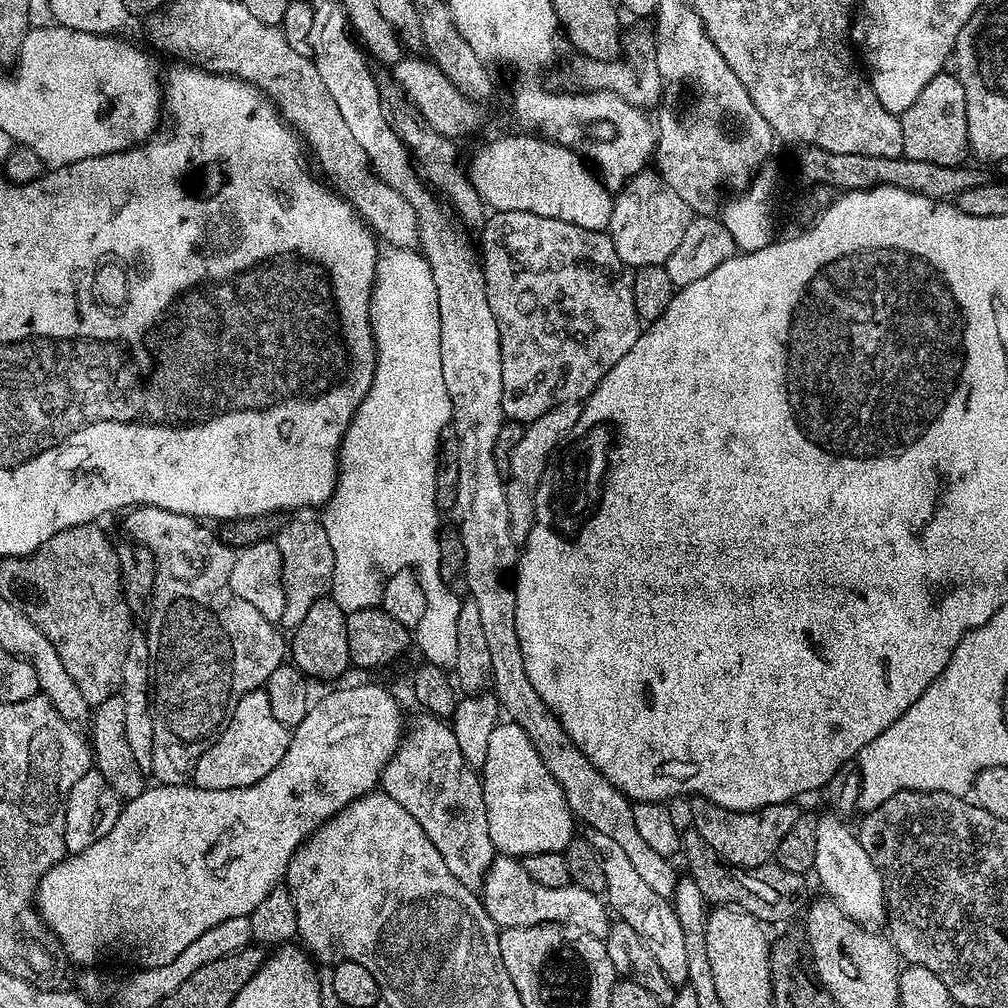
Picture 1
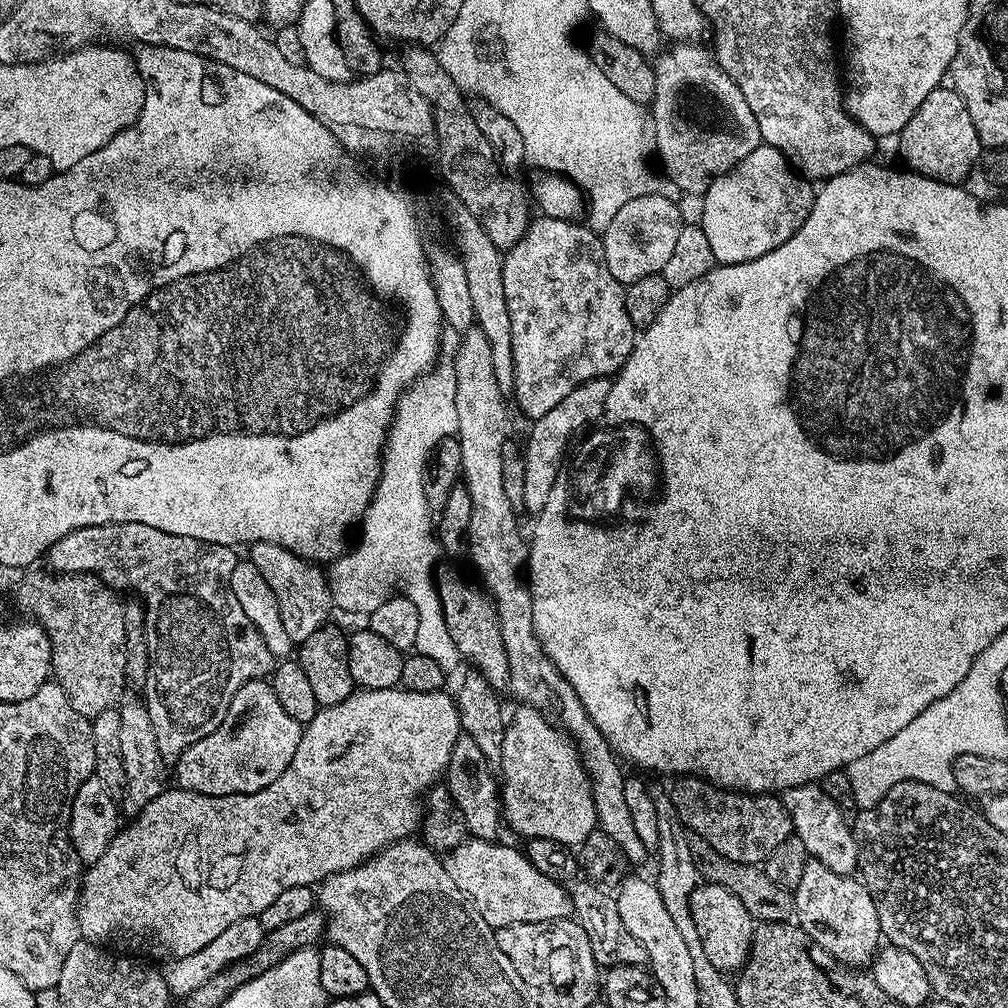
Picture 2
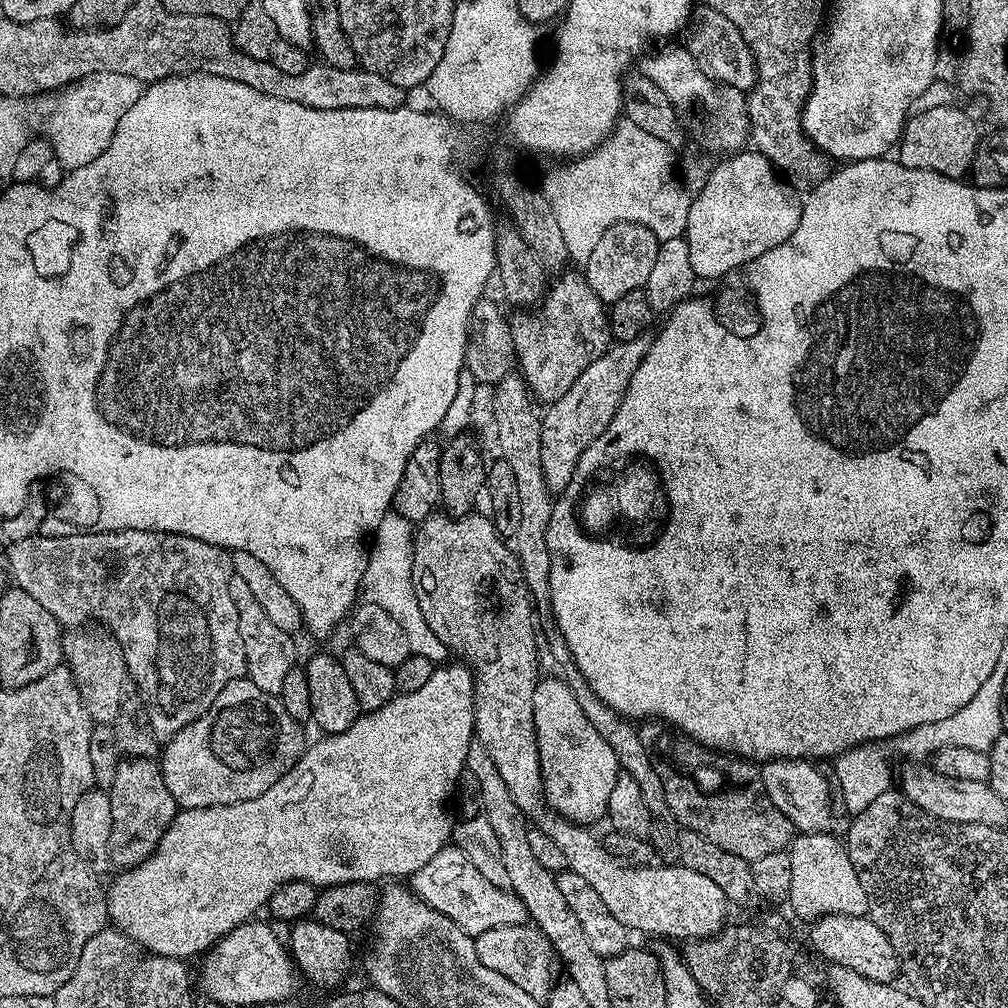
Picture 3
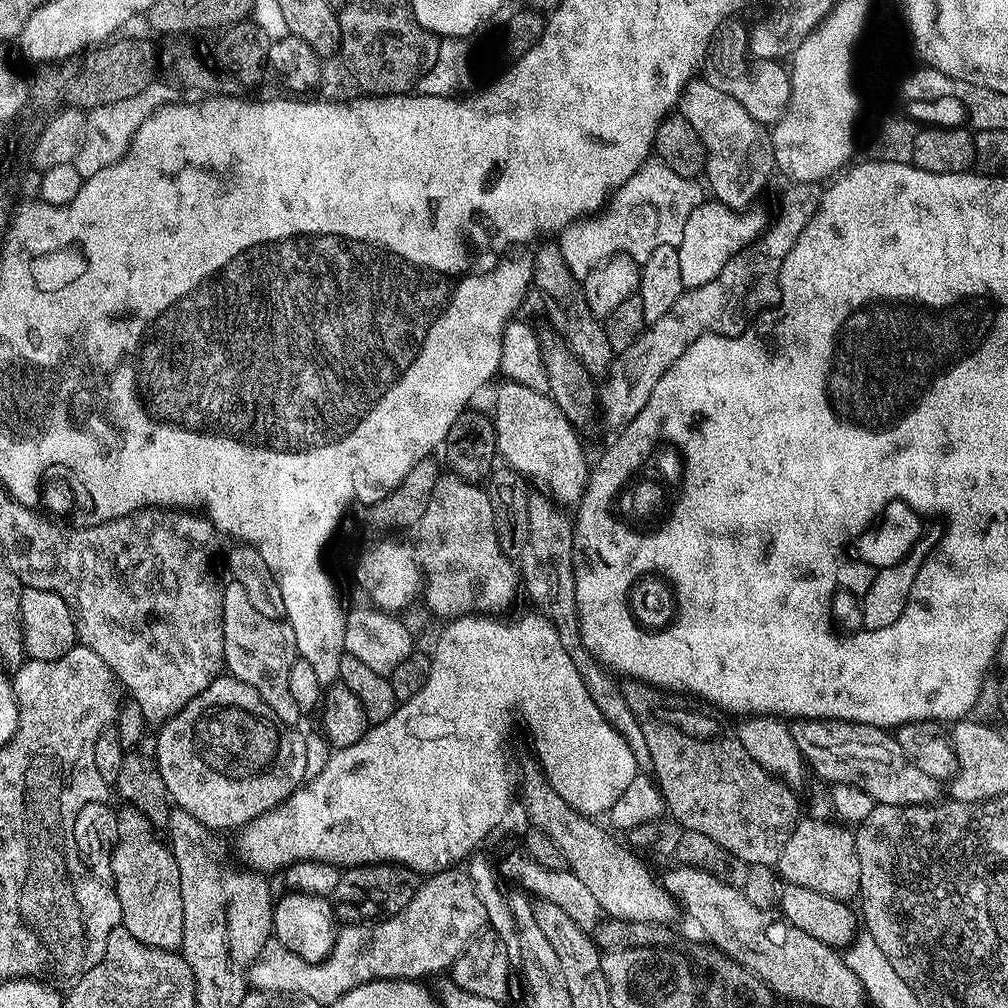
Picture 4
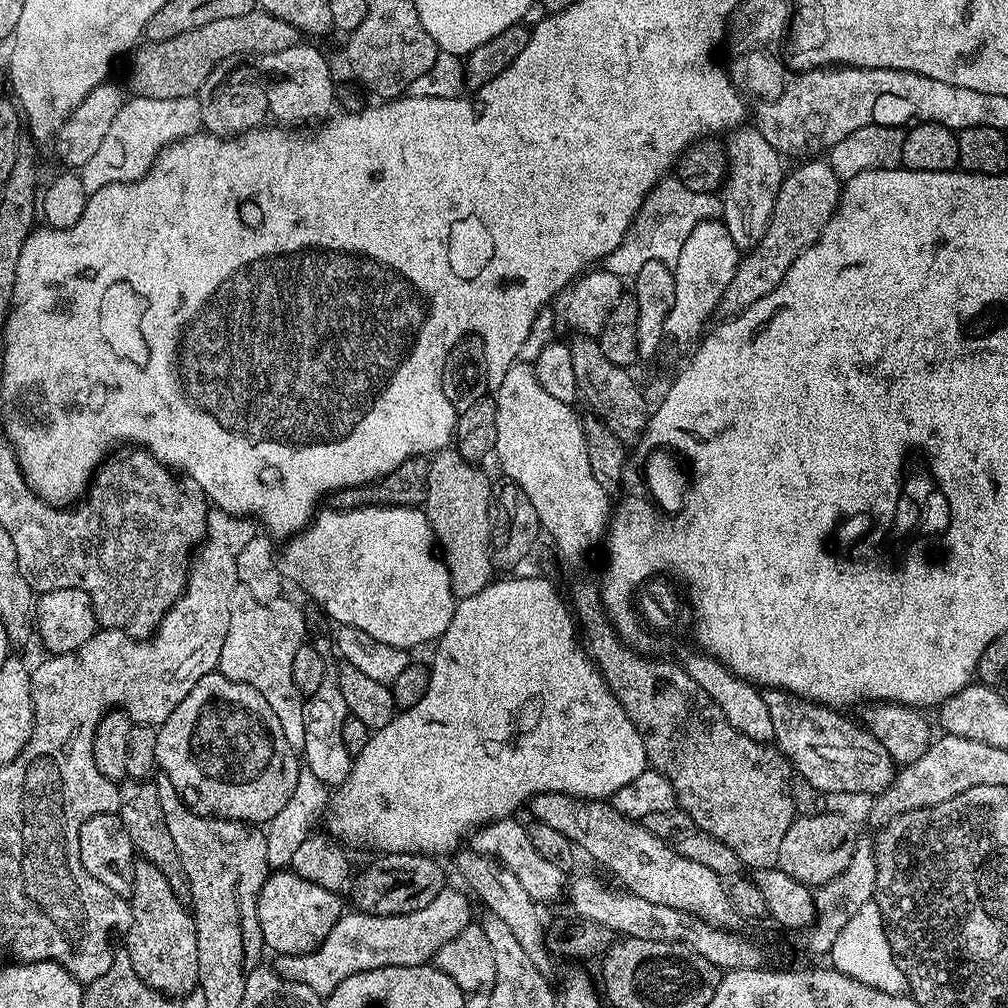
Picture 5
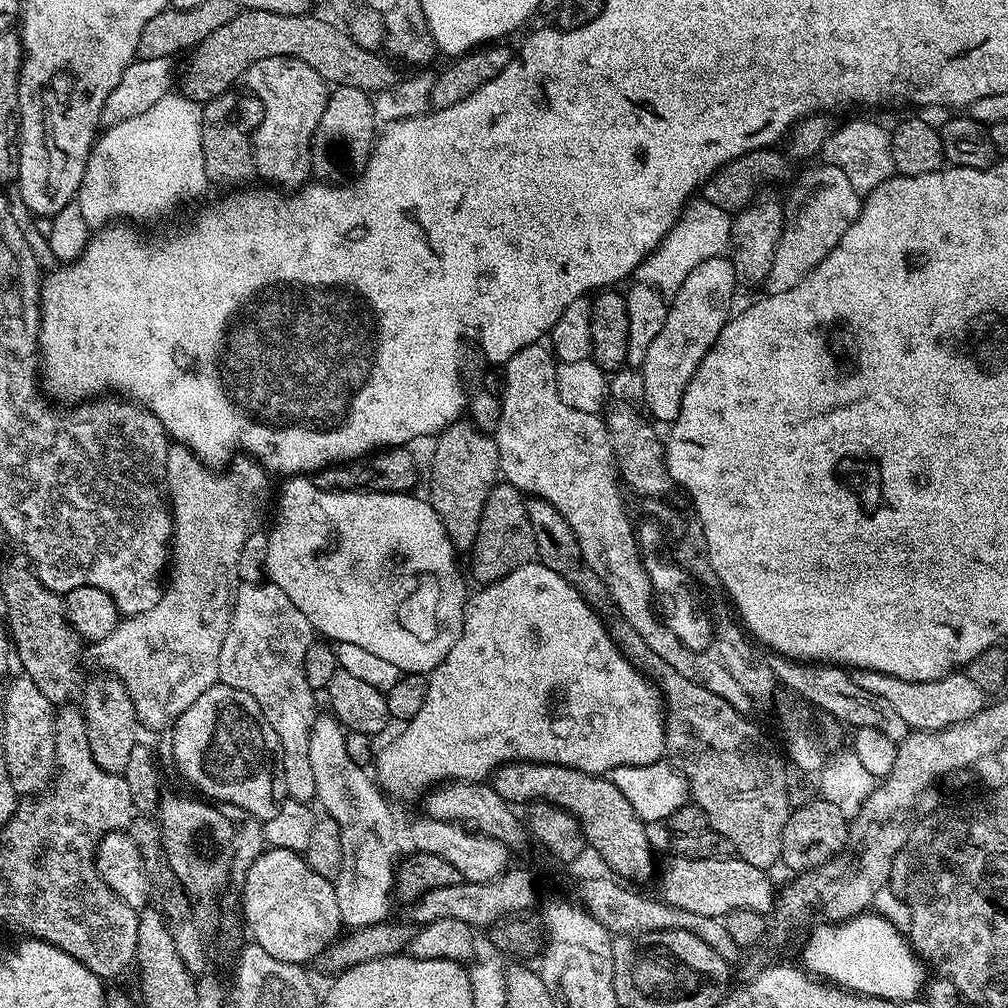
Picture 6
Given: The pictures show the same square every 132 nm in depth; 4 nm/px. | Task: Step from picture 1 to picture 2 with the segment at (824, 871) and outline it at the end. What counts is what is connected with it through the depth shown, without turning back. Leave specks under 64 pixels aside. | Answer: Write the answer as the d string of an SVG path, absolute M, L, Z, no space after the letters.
M815 783L786 788L782 799L792 819L793 833L806 842L809 857L822 862L822 866L830 866L834 874L853 875L858 868L858 846L849 817L836 805L834 798L830 798L819 783Z

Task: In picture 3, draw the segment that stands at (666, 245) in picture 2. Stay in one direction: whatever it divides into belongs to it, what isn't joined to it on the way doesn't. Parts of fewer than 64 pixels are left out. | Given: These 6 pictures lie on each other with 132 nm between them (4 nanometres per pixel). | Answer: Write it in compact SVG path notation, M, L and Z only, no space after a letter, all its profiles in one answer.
M618 222L610 226L586 261L588 285L608 306L622 298L622 294L641 291L650 278L650 269L654 266L654 258L658 258L660 246L661 241L646 226L634 222Z

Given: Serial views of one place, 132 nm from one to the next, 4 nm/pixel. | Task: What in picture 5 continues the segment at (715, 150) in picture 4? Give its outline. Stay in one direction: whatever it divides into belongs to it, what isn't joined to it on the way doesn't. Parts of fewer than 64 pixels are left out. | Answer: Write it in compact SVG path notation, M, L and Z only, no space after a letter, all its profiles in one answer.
M741 126L727 133L726 151L728 174L722 189L722 223L736 248L751 250L770 226L770 214L774 214L774 202L778 202L778 190L786 175L785 161L754 126Z

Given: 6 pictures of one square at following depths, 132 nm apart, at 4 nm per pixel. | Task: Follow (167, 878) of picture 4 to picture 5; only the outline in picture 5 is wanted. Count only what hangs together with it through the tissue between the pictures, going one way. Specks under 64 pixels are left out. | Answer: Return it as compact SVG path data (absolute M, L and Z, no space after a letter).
M140 862L134 867L134 890L130 903L132 921L126 933L126 951L142 982L169 998L179 998L193 991L200 978L198 938L196 922L185 901L156 866Z

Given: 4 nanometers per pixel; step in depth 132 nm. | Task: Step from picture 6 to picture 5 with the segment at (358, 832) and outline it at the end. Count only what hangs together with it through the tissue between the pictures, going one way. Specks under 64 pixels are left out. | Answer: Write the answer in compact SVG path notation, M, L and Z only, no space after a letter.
M335 675L322 678L322 686L314 690L304 701L302 718L306 721L306 742L302 749L303 763L315 776L327 786L339 786L352 773L353 753L346 750L342 742L342 726L349 718L346 698L342 698L342 690L338 686Z

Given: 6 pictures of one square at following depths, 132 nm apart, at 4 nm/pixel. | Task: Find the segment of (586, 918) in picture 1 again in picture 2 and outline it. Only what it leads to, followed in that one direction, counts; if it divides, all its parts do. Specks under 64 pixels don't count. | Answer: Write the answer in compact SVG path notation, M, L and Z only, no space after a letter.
M465 839L443 857L444 869L476 915L494 930L518 922L562 920L573 915L572 898L563 883L538 874L523 851L491 840Z

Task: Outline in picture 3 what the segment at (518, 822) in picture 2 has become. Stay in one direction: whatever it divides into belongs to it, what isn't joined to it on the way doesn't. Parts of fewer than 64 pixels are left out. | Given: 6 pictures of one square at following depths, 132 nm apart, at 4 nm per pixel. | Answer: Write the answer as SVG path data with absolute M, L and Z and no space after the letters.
M544 678L534 690L534 726L536 727L536 745L540 755L540 777L544 780L544 794L549 806L560 816L573 820L576 824L595 825L595 820L603 821L608 815L610 793L614 782L622 771L614 750L594 730L594 722L582 714L582 706L578 706L578 698L574 698L574 690L559 678Z

